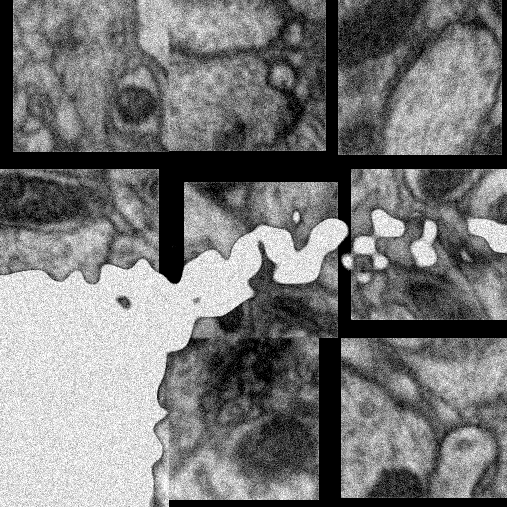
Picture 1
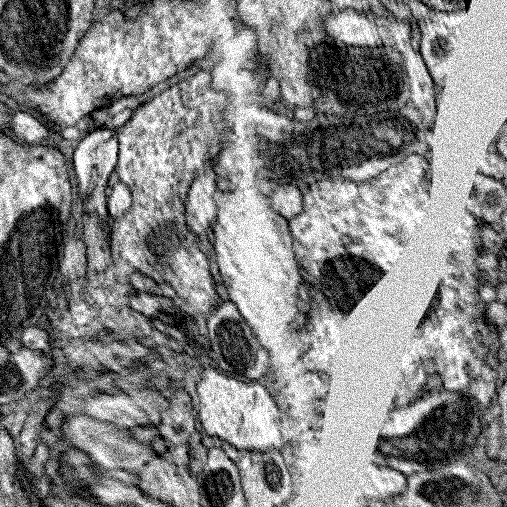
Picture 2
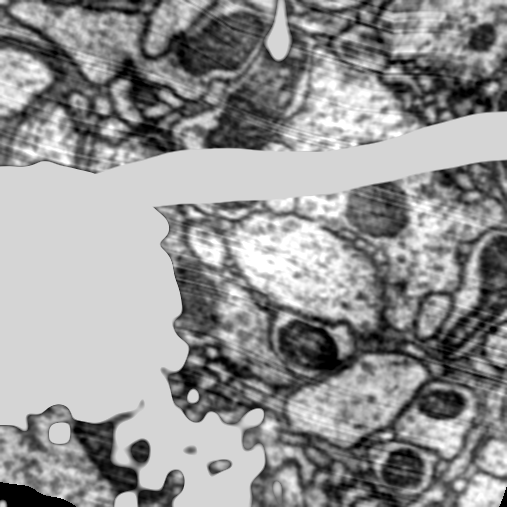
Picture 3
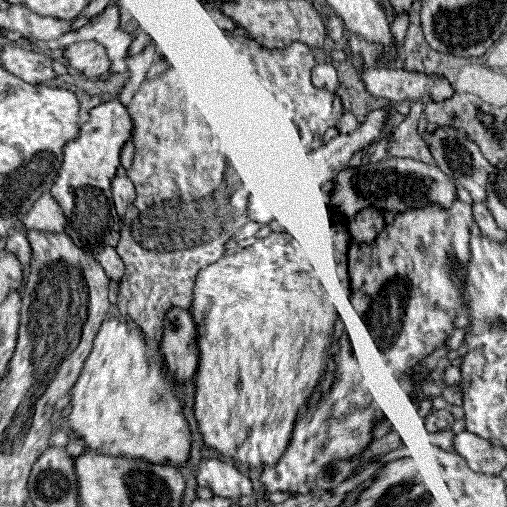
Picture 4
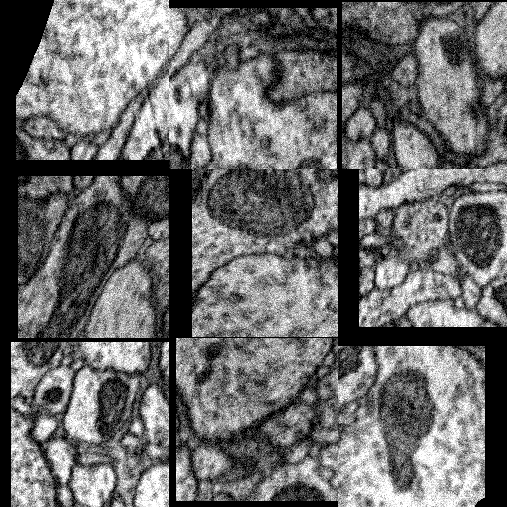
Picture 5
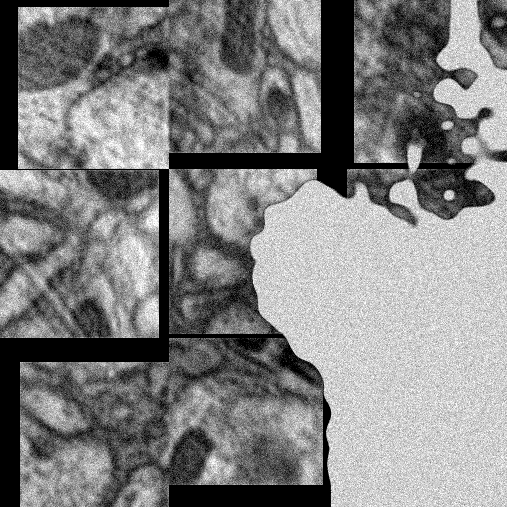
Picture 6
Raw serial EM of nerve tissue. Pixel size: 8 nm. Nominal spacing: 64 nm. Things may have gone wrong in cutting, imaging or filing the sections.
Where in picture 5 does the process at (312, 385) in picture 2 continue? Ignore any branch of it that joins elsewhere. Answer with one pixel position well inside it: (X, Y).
(160, 424)

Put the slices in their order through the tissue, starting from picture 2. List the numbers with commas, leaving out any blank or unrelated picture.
2, 3, 1, 4, 6, 5

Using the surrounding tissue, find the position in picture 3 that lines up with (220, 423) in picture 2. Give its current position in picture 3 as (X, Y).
(352, 426)

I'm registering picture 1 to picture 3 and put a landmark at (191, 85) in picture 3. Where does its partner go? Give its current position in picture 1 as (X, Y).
(377, 294)

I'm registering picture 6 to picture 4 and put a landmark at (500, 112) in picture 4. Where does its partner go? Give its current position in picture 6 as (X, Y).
(140, 295)

